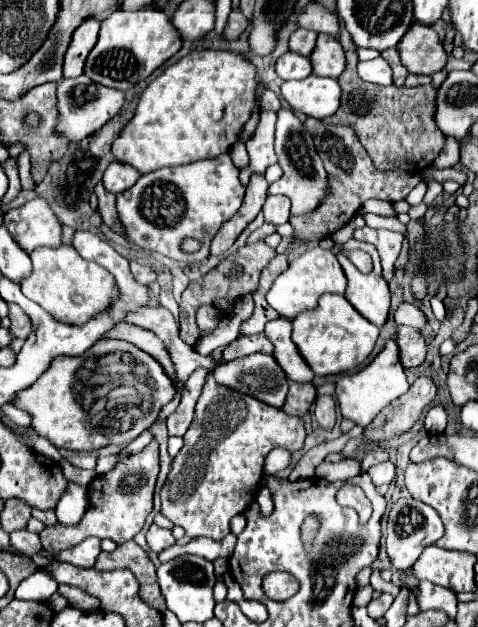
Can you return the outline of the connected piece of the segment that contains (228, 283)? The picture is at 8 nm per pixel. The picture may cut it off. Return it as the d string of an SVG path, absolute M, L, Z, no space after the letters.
M257 242L257 244L247 244L243 248L239 248L235 254L231 254L229 258L221 260L213 270L209 270L205 276L201 276L199 280L195 282L189 282L187 290L183 292L181 296L181 332L179 336L189 344L189 346L195 346L195 342L199 340L199 326L197 326L197 320L195 320L195 314L197 314L197 308L199 306L205 306L205 304L215 304L215 300L229 300L229 302L235 302L237 298L245 296L245 294L251 294L257 290L257 284L259 284L259 274L261 270L275 258L275 250L269 248L265 242Z

